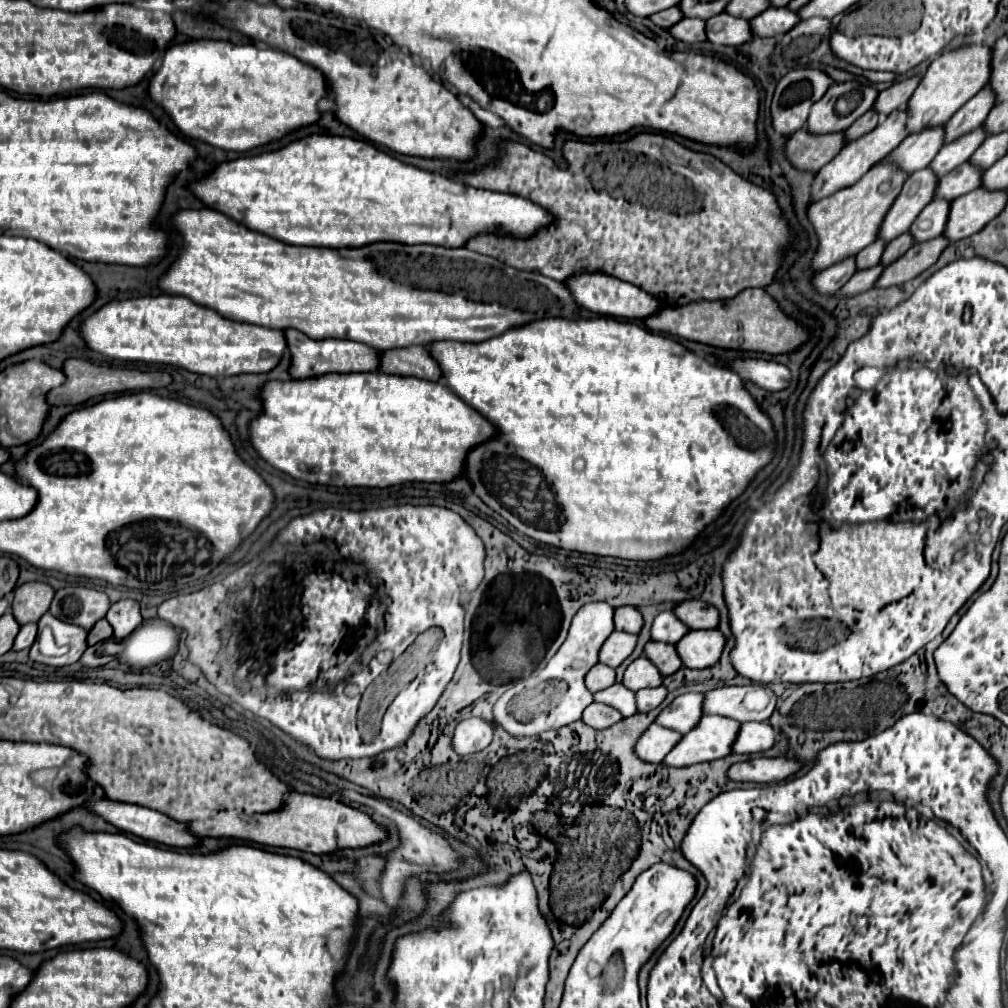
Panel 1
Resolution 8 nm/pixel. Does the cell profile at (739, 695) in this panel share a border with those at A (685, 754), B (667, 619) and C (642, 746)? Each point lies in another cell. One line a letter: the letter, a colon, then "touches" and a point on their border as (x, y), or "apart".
A: touches (724, 716)
B: apart
C: apart

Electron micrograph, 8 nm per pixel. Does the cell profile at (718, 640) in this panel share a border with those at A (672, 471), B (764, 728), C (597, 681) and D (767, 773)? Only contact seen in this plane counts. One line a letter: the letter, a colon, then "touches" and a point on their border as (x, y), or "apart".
A: apart
B: apart
C: apart
D: apart

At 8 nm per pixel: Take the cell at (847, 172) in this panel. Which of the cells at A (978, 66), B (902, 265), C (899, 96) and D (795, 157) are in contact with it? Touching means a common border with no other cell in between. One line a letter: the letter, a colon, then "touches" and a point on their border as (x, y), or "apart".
A: touches (907, 119)
B: apart
C: touches (893, 110)
D: touches (832, 159)

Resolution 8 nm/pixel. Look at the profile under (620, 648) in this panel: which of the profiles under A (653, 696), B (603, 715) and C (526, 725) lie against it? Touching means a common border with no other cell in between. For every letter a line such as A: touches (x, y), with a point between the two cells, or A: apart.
A: apart
B: apart
C: touches (603, 644)

